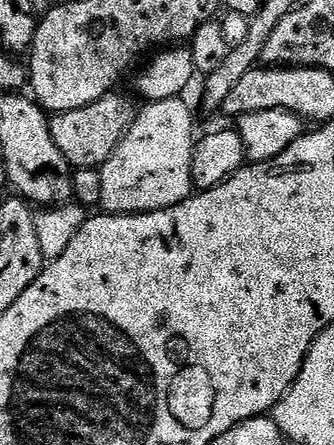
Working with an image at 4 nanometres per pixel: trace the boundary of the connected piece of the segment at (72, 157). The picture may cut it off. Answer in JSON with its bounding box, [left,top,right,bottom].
[50,94,134,169]

